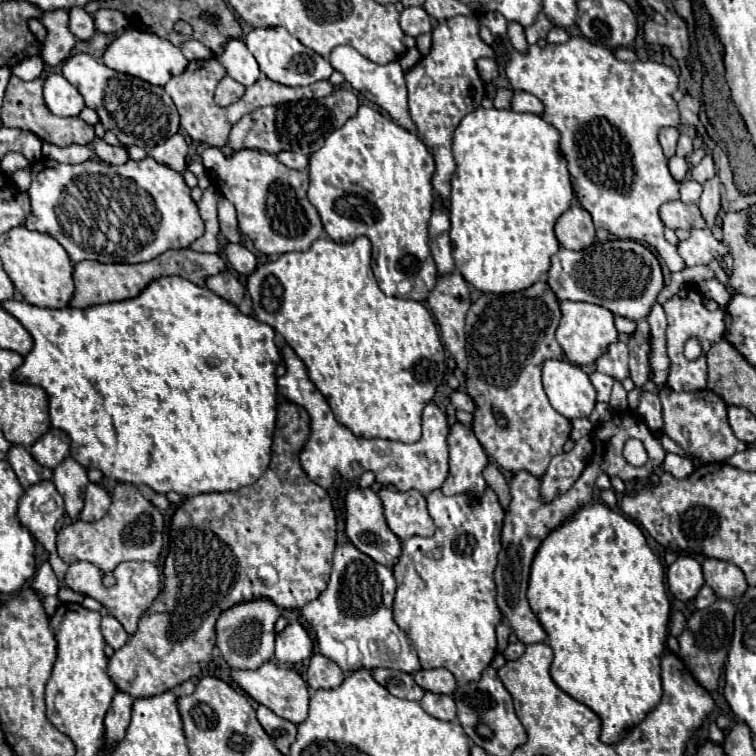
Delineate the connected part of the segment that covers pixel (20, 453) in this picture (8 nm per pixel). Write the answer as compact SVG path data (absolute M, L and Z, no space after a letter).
M13 446L9 450L7 460L13 466L23 488L29 488L29 486L41 482L43 479L41 475L43 468L39 468L39 464L33 460L33 456L23 446Z

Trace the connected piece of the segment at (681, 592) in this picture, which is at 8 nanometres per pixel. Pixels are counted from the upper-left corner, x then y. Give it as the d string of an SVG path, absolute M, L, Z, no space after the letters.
M679 556L667 568L667 584L669 592L677 600L691 600L703 586L703 570L701 564L691 556Z

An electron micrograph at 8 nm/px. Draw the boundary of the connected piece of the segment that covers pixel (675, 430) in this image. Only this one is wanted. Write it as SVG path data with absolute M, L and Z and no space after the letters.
M663 388L659 392L663 404L663 432L679 444L687 456L697 458L701 464L707 462L727 462L735 452L747 450L747 444L737 440L731 432L727 420L727 404L711 390L697 392L675 392L671 388Z

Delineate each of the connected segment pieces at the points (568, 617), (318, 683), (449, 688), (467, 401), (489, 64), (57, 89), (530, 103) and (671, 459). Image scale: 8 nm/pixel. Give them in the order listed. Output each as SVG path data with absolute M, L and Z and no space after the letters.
M593 502L593 504L585 504L581 506L577 512L573 512L573 516L569 516L561 526L553 528L541 542L539 550L535 552L533 564L531 564L531 576L529 576L529 588L527 588L527 600L531 610L535 612L537 620L541 622L543 630L549 636L549 646L553 648L553 664L551 664L551 678L555 680L555 684L567 692L571 698L583 702L585 706L589 706L599 718L601 718L601 740L607 744L619 742L631 728L635 728L661 700L663 690L661 690L661 656L665 652L665 642L667 642L667 634L669 634L669 598L665 594L665 584L663 584L663 566L659 562L659 558L651 552L651 548L647 546L647 540L641 532L641 528L629 520L627 516L611 510L605 504Z
M323 654L311 656L311 664L309 664L309 670L307 670L307 684L313 690L337 688L337 686L341 686L343 678L345 676L343 676L341 668L333 660L325 658Z
M433 668L433 670L421 670L415 674L415 682L433 694L447 694L451 696L457 688L457 682L453 674L445 668Z
M453 390L453 392L449 394L449 400L451 400L451 404L453 404L457 410L467 410L467 412L473 412L473 410L475 410L475 404L473 404L471 396L469 396L467 392L463 392L463 390Z
M479 58L477 60L477 70L483 82L493 82L497 78L497 62L491 58Z
M49 74L43 84L43 98L55 116L77 116L85 104L79 90L61 74Z
M513 90L511 110L515 110L515 112L533 112L533 114L541 116L543 114L543 104L539 104L539 100L535 96L531 96L529 92Z
M667 454L665 462L663 462L663 470L673 474L675 478L687 478L695 470L695 466L689 458L683 458L677 454Z

